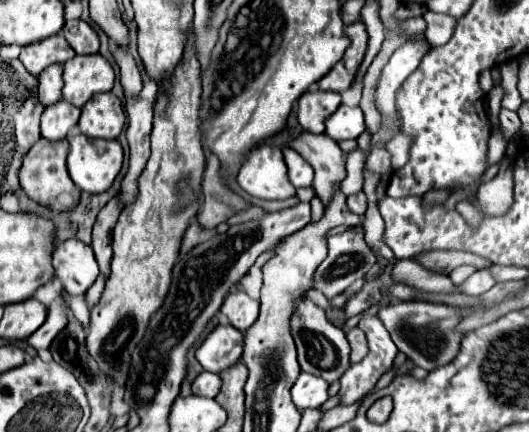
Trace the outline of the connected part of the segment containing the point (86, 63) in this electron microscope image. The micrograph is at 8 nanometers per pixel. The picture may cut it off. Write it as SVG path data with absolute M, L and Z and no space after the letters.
M76 55L64 63L64 99L82 107L94 93L106 93L114 85L114 69L100 55Z

